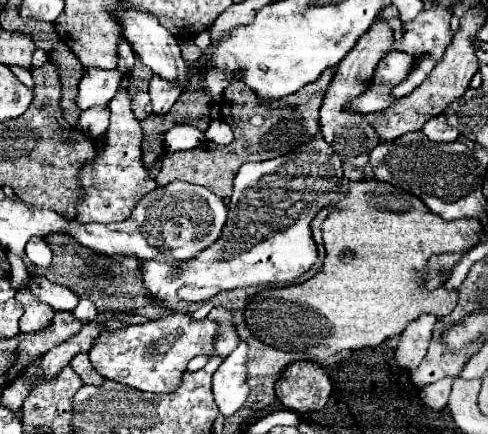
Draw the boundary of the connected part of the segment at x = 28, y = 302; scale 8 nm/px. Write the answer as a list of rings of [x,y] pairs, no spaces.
[[[22,287],[16,293],[16,299],[24,307],[24,315],[20,319],[22,333],[38,333],[38,331],[44,331],[44,327],[48,327],[52,323],[54,309],[48,303],[38,301],[28,287]]]

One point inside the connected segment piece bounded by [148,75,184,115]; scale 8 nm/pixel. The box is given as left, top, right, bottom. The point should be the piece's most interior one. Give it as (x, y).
(164, 94)

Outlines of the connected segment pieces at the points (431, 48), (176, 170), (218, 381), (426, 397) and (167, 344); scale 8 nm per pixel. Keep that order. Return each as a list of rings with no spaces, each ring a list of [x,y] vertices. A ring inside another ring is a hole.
[[[442,3],[420,11],[410,23],[402,27],[402,39],[394,39],[392,51],[406,51],[414,57],[430,55],[434,61],[440,61],[446,47],[452,43],[450,19],[452,11]]]
[[[326,69],[320,75],[320,81],[306,85],[300,93],[288,95],[278,101],[258,101],[254,93],[246,89],[242,81],[236,81],[228,91],[222,103],[222,113],[236,113],[236,131],[234,141],[226,147],[218,147],[210,141],[204,141],[188,151],[176,151],[162,159],[162,169],[156,175],[158,185],[168,185],[172,181],[188,181],[202,187],[208,187],[212,193],[222,199],[230,197],[232,181],[240,169],[240,165],[248,161],[266,161],[272,157],[280,157],[290,153],[300,143],[310,141],[318,133],[318,109],[322,105],[322,97],[326,87],[334,75],[334,69]]]
[[[240,343],[218,367],[212,379],[212,391],[220,415],[234,415],[246,401],[250,389],[246,385],[246,363],[248,345]]]
[[[446,377],[446,379],[436,381],[436,383],[432,383],[432,385],[424,385],[424,387],[420,389],[420,399],[422,399],[428,407],[432,407],[434,411],[444,409],[446,403],[448,403],[448,395],[450,395],[451,392],[452,381],[454,381],[452,377]]]
[[[170,313],[144,325],[128,325],[102,333],[90,349],[92,367],[104,377],[130,385],[138,391],[172,393],[178,389],[186,365],[196,355],[212,355],[216,321],[194,321],[184,313]]]

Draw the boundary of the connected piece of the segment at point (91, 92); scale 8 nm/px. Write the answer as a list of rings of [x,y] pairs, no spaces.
[[[86,69],[78,87],[78,107],[88,109],[92,105],[106,105],[120,85],[120,75],[118,69]]]

